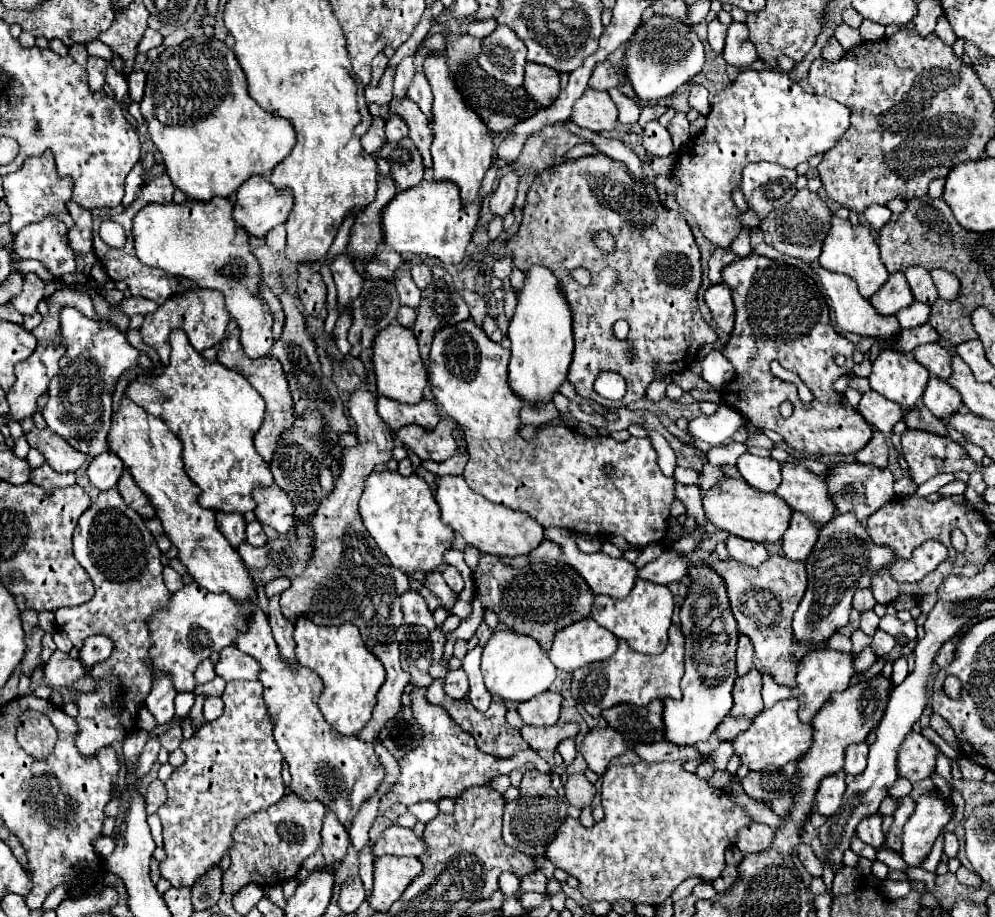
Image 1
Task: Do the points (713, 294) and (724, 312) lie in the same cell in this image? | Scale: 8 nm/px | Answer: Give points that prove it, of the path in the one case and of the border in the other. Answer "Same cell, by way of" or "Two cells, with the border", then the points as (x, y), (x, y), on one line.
Same cell, by way of (717, 306)

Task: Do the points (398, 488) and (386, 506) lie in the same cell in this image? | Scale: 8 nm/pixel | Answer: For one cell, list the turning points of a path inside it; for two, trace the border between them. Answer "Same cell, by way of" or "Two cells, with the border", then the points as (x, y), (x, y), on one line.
Same cell, by way of (393, 493)

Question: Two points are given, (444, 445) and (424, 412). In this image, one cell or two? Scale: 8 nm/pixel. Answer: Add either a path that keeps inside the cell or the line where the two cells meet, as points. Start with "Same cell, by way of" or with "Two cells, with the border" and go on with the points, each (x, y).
Two cells, with the border (394, 434), (400, 428), (410, 424), (421, 426), (427, 431), (435, 430), (442, 416)

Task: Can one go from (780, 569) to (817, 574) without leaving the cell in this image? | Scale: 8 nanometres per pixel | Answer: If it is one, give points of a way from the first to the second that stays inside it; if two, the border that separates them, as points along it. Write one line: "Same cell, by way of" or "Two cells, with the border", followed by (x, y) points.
Two cells, with the border (804, 563), (807, 572), (807, 588), (798, 609), (794, 612), (792, 628), (797, 641), (814, 647)

